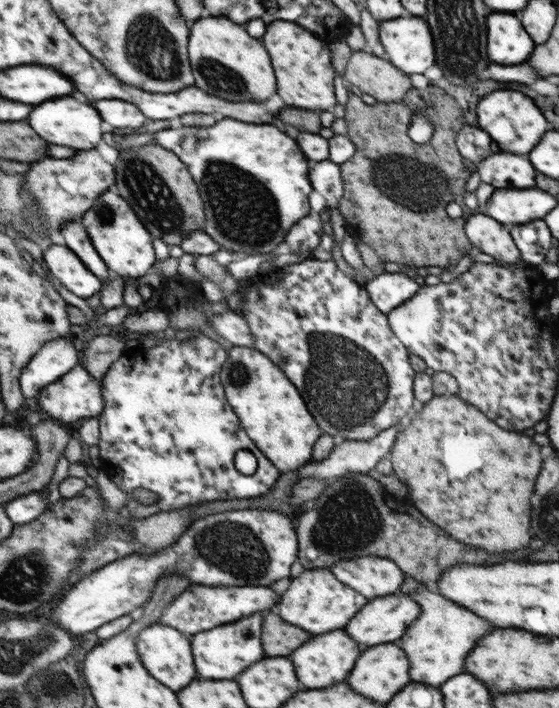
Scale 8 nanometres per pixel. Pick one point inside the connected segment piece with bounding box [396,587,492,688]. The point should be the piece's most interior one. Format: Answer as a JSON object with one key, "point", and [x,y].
{"point":[435,643]}

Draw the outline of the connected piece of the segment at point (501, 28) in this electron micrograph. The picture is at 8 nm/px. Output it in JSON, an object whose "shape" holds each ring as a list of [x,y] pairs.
{"shape":[[[490,12],[486,18],[488,54],[496,64],[520,64],[534,52],[534,42],[516,16]]]}

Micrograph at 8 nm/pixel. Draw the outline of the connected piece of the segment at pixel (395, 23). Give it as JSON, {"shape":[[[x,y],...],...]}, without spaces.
{"shape":[[[404,16],[379,22],[379,38],[387,60],[403,74],[422,74],[436,64],[430,29],[422,17]]]}

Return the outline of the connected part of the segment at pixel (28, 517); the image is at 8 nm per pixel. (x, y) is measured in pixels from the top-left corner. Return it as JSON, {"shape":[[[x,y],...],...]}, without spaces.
{"shape":[[[41,491],[14,498],[4,504],[5,516],[10,518],[14,525],[28,524],[42,515],[44,510],[48,508],[47,498],[48,496],[42,496]]]}

